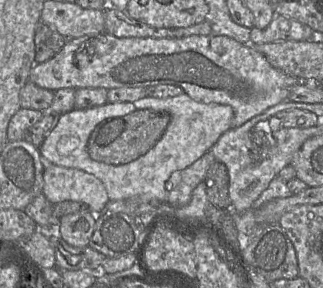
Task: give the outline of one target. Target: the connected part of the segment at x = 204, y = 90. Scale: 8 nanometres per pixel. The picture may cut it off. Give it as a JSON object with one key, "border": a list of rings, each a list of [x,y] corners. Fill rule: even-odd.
{"border":[[[85,35],[79,38],[74,39],[67,39],[66,44],[61,49],[61,51],[56,54],[50,60],[35,64],[31,69],[29,81],[33,82],[34,84],[38,85],[41,88],[45,88],[56,92],[59,89],[63,88],[98,88],[102,87],[105,89],[112,89],[112,88],[121,88],[121,87],[144,87],[148,88],[150,86],[156,86],[159,84],[167,84],[167,85],[176,85],[181,87],[184,92],[191,97],[193,100],[203,103],[218,103],[229,105],[233,108],[234,116],[232,119],[231,127],[237,128],[243,125],[245,122],[250,120],[251,118],[262,114],[267,109],[272,106],[275,106],[283,101],[288,100],[288,95],[290,88],[296,84],[297,82],[302,82],[296,79],[295,77],[273,67],[267,59],[258,52],[252,44],[243,44],[231,37],[228,36],[213,36],[213,35],[191,35],[182,38],[132,38],[132,37],[122,37],[118,38],[112,35],[112,40],[94,40],[94,37],[97,35]]]}

